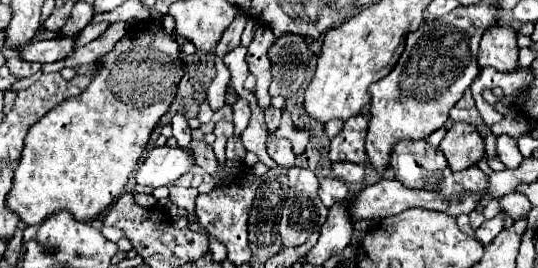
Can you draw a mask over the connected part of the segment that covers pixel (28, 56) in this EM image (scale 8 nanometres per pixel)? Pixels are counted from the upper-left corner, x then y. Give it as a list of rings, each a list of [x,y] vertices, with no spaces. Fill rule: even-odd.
[[[75,36],[39,40],[39,42],[31,42],[29,46],[23,46],[19,50],[19,56],[25,62],[39,62],[39,64],[57,62],[73,52],[73,44],[75,44]]]

